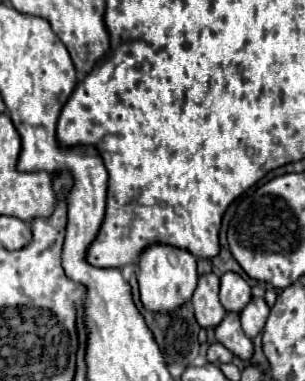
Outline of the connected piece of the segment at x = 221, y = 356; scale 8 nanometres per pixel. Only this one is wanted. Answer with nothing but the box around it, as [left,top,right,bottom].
[207,343,233,365]

